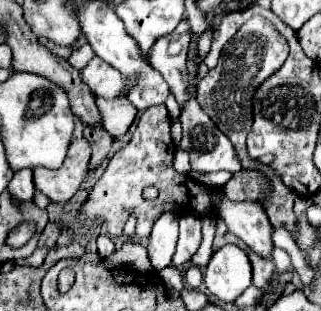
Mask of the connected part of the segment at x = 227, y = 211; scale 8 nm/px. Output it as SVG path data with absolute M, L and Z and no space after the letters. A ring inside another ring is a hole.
M222 193L212 199L212 213L220 217L228 231L240 237L260 257L272 255L272 227L264 209L256 201L228 201Z

